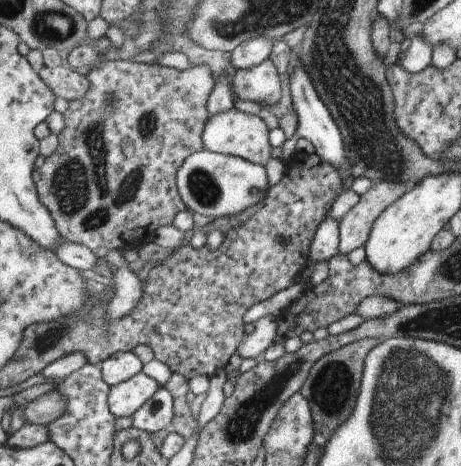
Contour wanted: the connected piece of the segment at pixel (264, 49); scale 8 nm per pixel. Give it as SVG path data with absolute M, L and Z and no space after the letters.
M268 36L255 37L230 51L230 64L238 70L249 70L264 63L272 53L272 38Z

